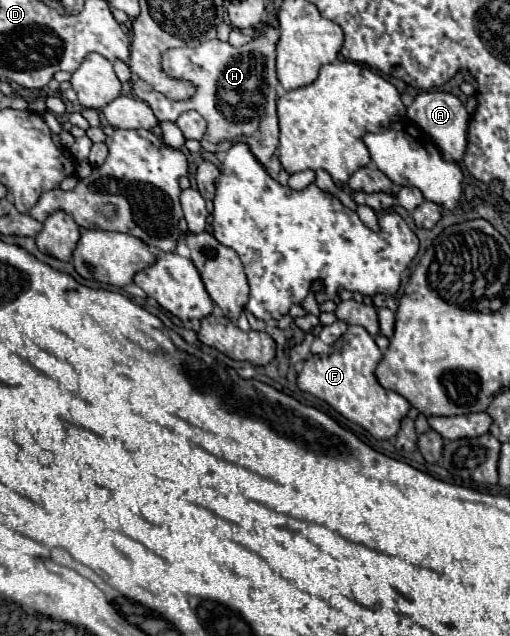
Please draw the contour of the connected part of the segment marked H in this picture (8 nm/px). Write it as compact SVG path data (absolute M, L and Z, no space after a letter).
M267 24L257 40L251 40L239 48L221 40L207 40L195 48L169 48L163 54L163 72L175 80L189 80L195 86L195 94L187 100L169 100L165 94L157 92L149 82L137 78L133 82L133 92L137 98L147 102L155 112L157 120L177 120L185 110L195 110L207 120L205 136L199 140L207 152L225 152L231 144L245 142L257 162L267 166L279 144L277 126L277 42L279 26Z

